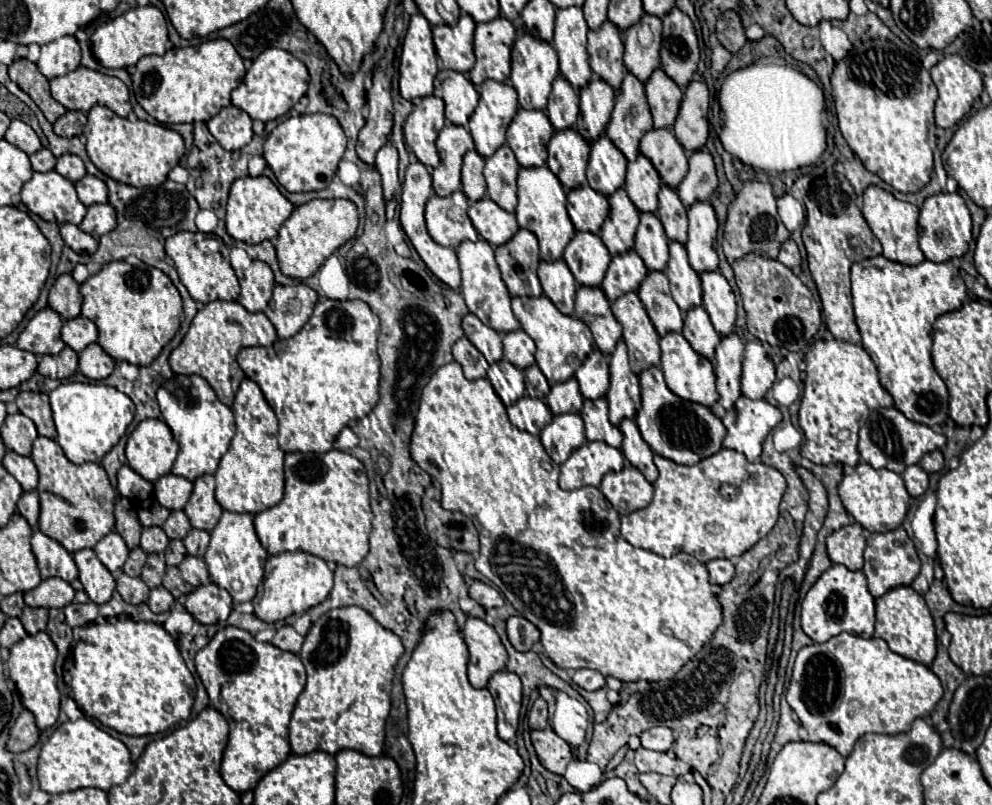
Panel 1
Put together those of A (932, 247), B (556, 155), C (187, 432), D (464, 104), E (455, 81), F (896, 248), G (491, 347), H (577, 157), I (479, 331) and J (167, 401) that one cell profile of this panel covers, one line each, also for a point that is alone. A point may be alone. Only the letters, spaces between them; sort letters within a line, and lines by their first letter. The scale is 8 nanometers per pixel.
A
B H
C J
D E
F
G I

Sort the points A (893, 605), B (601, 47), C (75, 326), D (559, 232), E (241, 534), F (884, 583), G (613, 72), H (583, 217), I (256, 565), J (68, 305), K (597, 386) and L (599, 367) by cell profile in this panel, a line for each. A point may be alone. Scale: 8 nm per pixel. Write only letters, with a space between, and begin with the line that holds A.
A
B G
C
D
E I
F
H
J
K L

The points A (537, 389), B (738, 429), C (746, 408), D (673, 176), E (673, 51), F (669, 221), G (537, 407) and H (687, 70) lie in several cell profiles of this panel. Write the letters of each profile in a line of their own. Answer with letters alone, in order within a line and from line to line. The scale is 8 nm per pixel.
A
B C
D
E H
F
G

